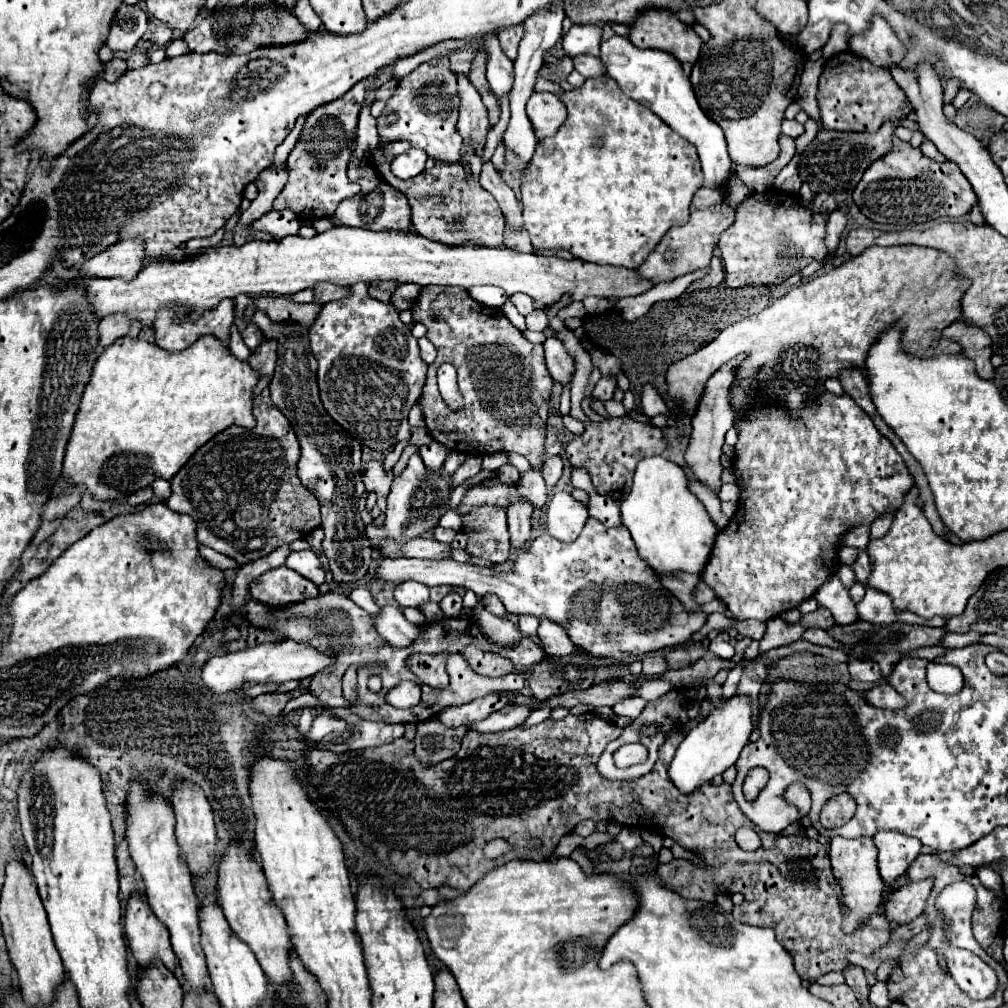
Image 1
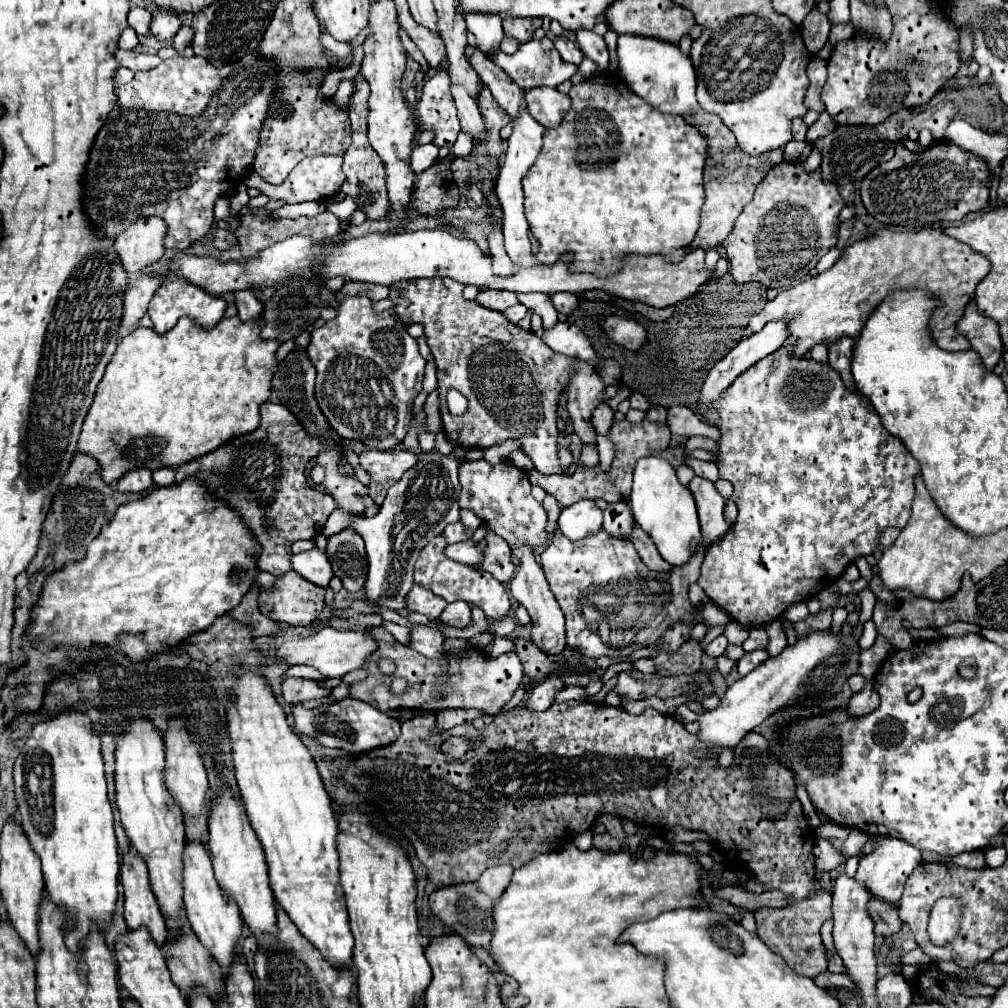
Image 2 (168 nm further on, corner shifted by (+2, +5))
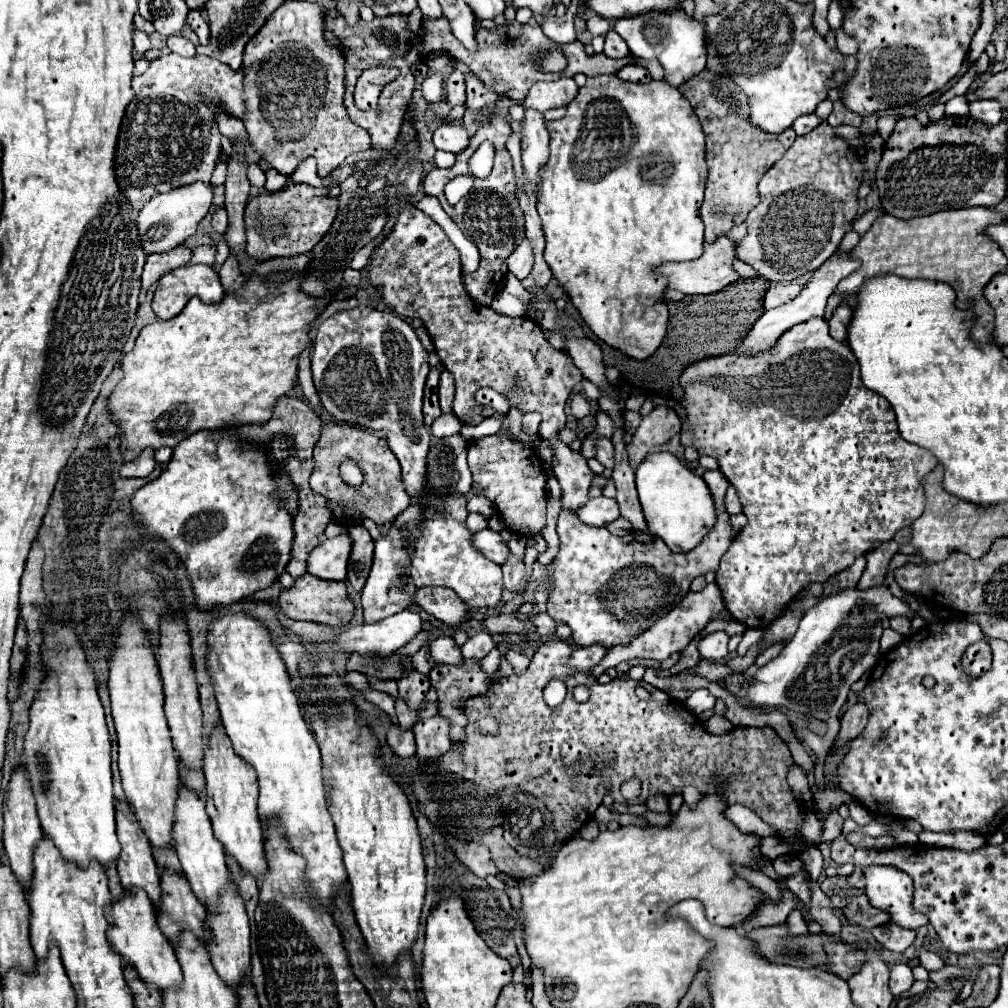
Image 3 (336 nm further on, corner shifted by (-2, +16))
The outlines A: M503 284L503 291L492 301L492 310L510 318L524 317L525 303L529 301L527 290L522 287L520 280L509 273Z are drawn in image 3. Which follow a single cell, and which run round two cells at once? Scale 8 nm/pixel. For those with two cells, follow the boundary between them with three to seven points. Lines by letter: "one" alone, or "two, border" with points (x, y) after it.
A: two, border (503, 291), (506, 290), (525, 302)

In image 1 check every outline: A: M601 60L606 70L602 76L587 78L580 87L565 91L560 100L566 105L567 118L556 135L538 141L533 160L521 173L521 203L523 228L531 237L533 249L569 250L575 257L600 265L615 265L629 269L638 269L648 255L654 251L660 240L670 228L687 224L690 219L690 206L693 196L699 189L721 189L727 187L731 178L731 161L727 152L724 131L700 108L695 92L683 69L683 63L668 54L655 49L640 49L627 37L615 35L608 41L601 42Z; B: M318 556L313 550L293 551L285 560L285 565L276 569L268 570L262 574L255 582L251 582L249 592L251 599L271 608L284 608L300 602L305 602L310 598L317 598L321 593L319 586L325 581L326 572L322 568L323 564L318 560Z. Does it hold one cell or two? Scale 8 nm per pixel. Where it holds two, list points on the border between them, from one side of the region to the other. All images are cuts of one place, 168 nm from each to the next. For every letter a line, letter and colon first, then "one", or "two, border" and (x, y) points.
A: two, border (606, 72), (627, 96), (651, 109), (667, 125), (695, 147), (700, 162), (703, 187)
B: two, border (284, 565), (297, 571), (318, 587)

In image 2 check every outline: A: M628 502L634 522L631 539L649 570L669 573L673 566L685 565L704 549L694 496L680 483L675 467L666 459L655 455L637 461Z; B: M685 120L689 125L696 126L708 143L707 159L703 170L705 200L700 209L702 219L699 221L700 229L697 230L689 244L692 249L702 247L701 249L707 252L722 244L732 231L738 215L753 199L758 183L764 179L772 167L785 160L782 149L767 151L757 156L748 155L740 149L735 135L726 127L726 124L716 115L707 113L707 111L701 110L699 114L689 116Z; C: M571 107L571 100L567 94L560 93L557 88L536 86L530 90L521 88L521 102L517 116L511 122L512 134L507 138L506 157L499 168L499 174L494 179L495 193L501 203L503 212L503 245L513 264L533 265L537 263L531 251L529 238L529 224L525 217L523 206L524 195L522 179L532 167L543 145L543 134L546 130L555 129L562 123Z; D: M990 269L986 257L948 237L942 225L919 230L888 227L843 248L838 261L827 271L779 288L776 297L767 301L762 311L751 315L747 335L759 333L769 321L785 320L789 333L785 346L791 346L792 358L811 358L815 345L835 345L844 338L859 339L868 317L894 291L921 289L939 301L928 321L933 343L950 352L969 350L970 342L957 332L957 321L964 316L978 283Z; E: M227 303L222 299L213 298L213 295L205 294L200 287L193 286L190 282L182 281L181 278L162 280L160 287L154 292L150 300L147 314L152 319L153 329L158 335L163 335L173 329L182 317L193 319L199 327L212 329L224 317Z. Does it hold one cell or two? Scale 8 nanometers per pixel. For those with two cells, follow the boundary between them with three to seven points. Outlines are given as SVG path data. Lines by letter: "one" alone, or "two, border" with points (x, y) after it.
A: two, border (634, 522), (651, 539), (657, 552), (673, 565)
B: one
C: two, border (526, 91), (524, 93), (524, 100), (527, 110), (546, 129)
D: one
E: one

